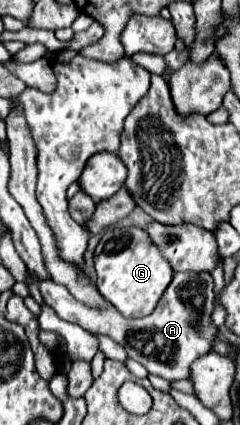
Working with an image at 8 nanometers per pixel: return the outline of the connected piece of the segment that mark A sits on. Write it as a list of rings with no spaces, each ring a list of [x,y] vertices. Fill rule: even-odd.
[[[28,270],[26,276],[40,288],[44,302],[52,306],[62,320],[80,324],[88,332],[110,336],[120,346],[124,346],[128,356],[140,362],[148,370],[148,374],[162,376],[170,382],[188,378],[190,364],[202,354],[208,354],[212,340],[216,338],[216,328],[210,324],[210,314],[214,310],[214,284],[208,272],[176,272],[170,286],[162,294],[154,314],[142,318],[124,318],[112,306],[110,310],[106,310],[106,314],[94,314],[94,310],[86,310],[86,306],[74,302],[64,286],[42,280],[32,270]]]

